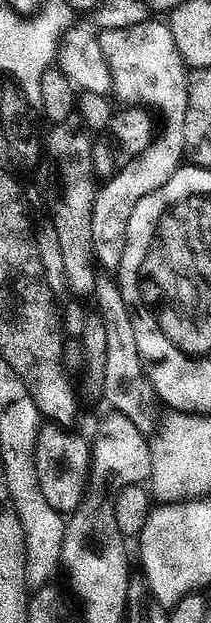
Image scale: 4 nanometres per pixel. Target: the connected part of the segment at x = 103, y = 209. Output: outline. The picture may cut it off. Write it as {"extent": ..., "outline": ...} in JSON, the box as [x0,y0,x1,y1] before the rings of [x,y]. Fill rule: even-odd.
{"extent":[91,18,189,270],"outline":[[[149,18],[137,26],[122,28],[110,33],[109,39],[115,49],[110,49],[111,92],[123,99],[127,106],[139,105],[148,110],[156,110],[163,115],[161,131],[143,153],[119,169],[107,184],[95,193],[95,213],[91,216],[91,250],[96,261],[104,269],[115,270],[119,267],[121,250],[125,248],[129,214],[145,194],[153,194],[157,186],[165,186],[173,173],[185,160],[185,106],[187,105],[187,86],[189,68],[184,64],[173,42],[173,34],[166,23],[154,24]],[[152,60],[155,64],[143,64]],[[163,128],[163,133],[162,132]]]}

